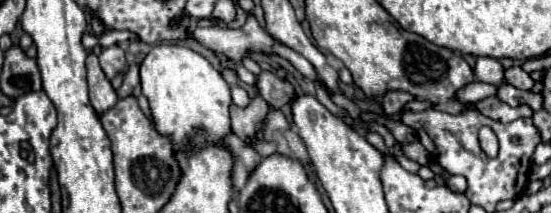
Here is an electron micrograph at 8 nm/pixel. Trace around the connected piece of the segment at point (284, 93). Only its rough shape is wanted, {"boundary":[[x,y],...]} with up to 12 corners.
{"boundary":[[263,70],[257,92],[275,108],[293,98],[289,82]]}

